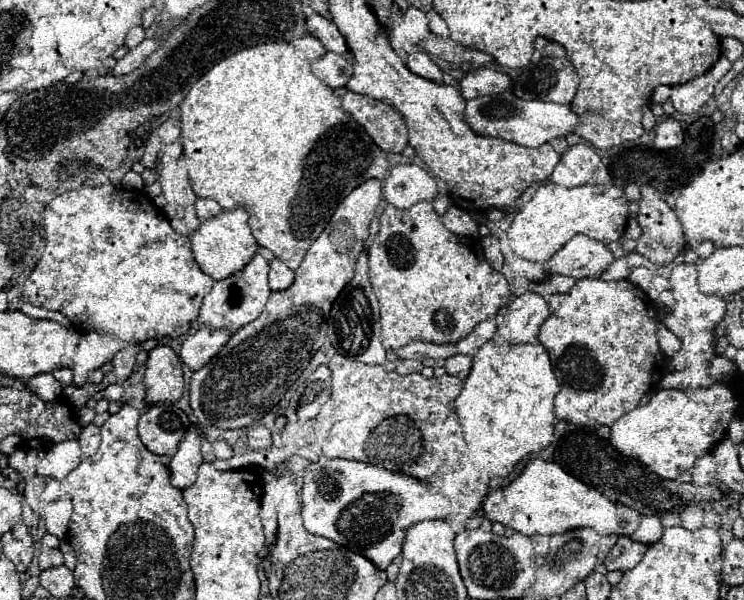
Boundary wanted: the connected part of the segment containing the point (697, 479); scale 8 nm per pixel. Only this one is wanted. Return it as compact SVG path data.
M704 453L704 457L700 457L692 469L692 479L696 485L706 485L706 483L712 483L712 477L714 477L714 459L712 459L712 453Z

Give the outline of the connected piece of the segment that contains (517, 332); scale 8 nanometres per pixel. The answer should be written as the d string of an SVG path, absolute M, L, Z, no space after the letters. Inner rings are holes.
M526 291L498 313L498 339L508 343L534 341L546 319L548 299L536 291Z

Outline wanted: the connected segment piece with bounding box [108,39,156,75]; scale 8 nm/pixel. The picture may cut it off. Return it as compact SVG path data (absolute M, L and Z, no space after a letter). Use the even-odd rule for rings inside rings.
M144 39L138 47L132 47L126 51L126 55L116 61L116 65L108 71L108 75L124 75L124 73L132 73L156 47L156 39Z

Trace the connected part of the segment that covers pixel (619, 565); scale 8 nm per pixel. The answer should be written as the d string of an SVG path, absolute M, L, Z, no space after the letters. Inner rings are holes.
M620 535L618 543L610 551L610 555L606 557L604 567L606 567L606 571L614 571L614 569L628 571L642 561L644 553L646 553L646 545L630 541L630 537L626 537L626 535Z

